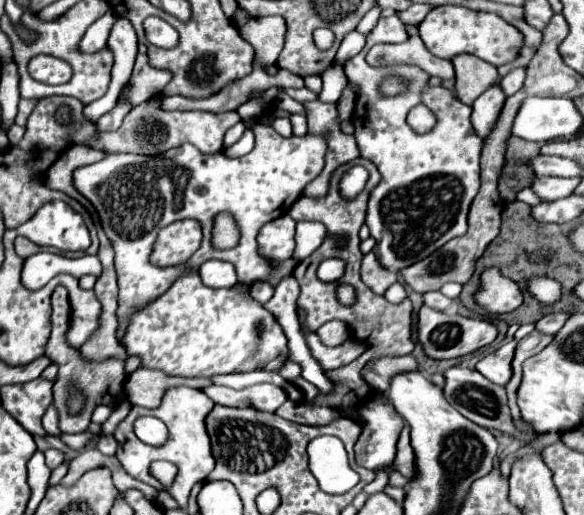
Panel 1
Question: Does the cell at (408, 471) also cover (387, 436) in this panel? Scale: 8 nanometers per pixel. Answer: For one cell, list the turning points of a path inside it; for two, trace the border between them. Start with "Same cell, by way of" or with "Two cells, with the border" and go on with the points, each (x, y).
Two cells, with the border (406, 424), (404, 426), (404, 429), (401, 431), (397, 443), (397, 454), (394, 460), (394, 468), (397, 468), (397, 471), (400, 471), (408, 480)

